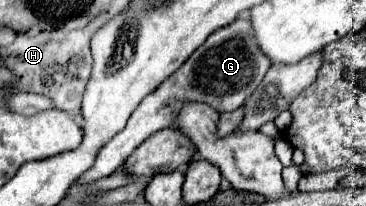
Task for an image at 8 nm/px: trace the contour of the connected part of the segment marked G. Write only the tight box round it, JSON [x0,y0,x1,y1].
[77,18,269,184]

